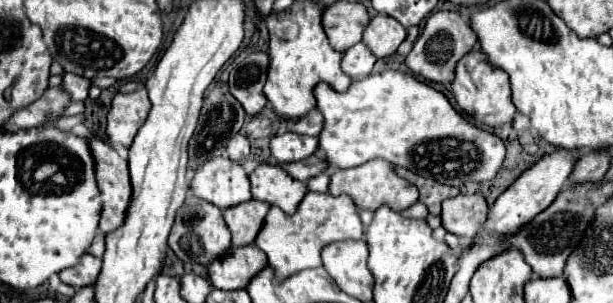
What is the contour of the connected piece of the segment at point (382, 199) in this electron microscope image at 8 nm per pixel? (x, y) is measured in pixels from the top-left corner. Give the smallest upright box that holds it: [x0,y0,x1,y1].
[329,159,419,213]

